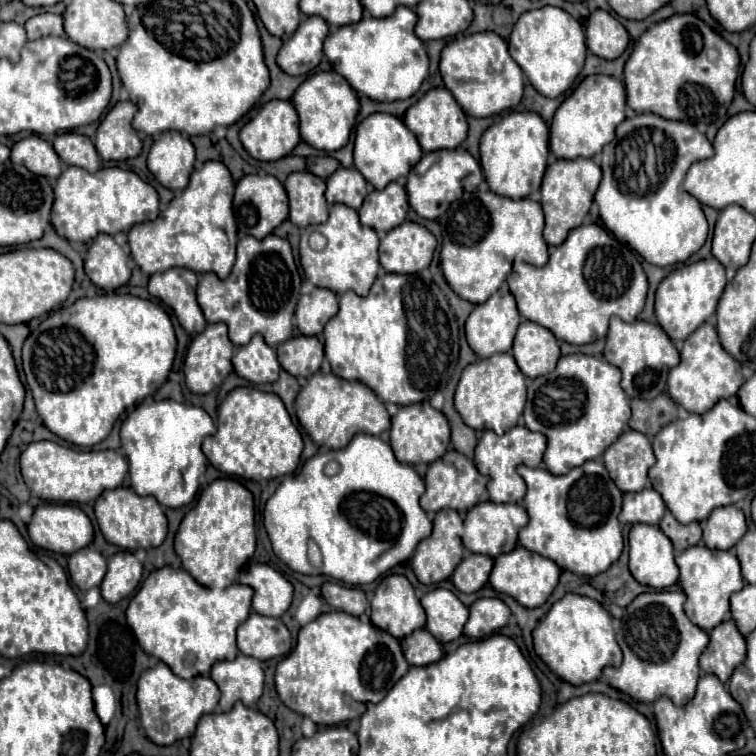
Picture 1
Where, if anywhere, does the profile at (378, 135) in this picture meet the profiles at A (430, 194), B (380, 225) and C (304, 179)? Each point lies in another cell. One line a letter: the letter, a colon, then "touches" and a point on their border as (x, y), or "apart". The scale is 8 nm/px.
A: touches (413, 165)
B: touches (385, 185)
C: apart

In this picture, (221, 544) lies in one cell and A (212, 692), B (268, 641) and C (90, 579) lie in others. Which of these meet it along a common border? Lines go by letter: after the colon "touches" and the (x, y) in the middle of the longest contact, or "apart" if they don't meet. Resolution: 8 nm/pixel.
A: apart
B: apart
C: apart

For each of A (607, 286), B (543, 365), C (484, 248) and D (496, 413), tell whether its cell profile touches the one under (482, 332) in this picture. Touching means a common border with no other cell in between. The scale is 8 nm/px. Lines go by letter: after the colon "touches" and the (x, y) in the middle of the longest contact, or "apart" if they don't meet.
A: touches (515, 301)
B: touches (514, 334)
C: touches (491, 295)
D: touches (494, 354)

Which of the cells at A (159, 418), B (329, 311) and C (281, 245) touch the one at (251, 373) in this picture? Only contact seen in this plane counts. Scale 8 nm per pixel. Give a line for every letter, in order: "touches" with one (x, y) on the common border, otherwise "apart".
A: apart
B: apart
C: touches (262, 337)

